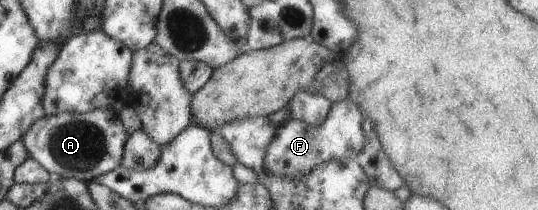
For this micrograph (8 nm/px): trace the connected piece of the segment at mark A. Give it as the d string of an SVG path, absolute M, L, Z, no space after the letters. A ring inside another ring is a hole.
M96 109L87 113L44 115L32 124L22 139L29 156L54 177L87 183L121 164L129 135L116 111Z

